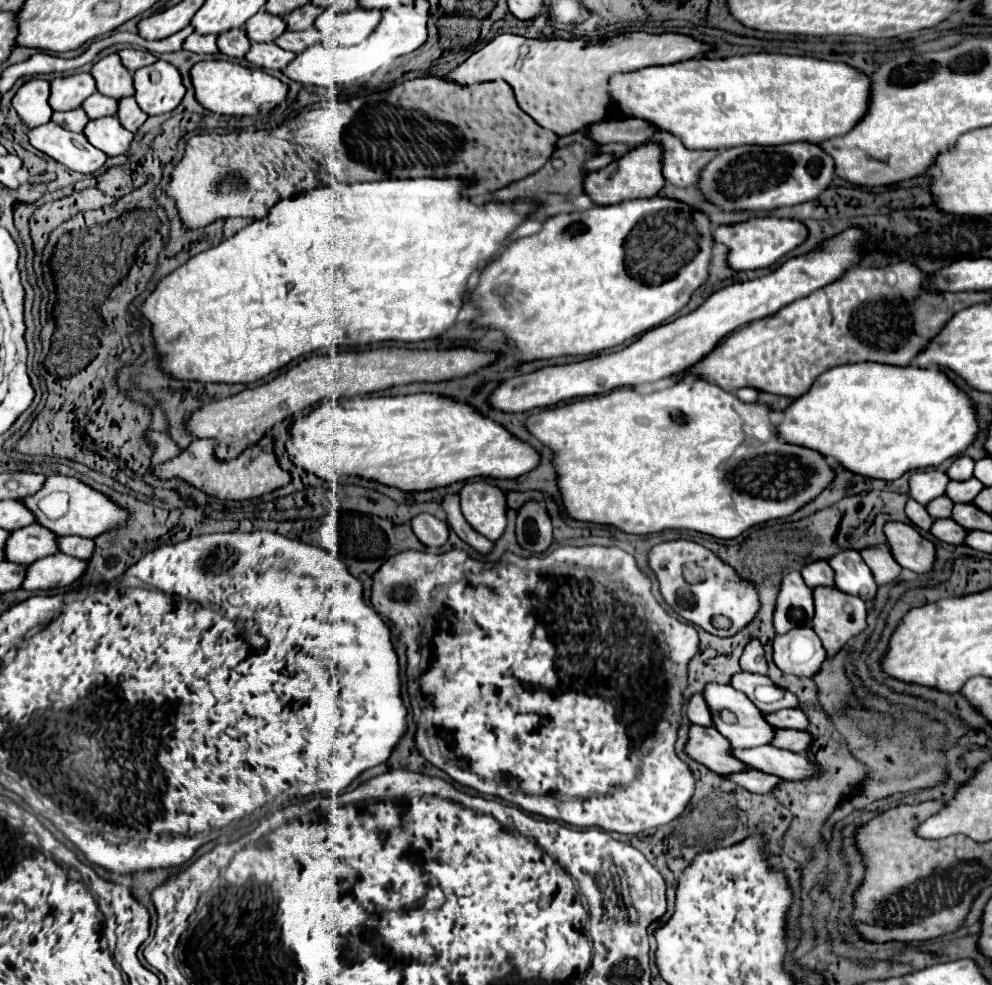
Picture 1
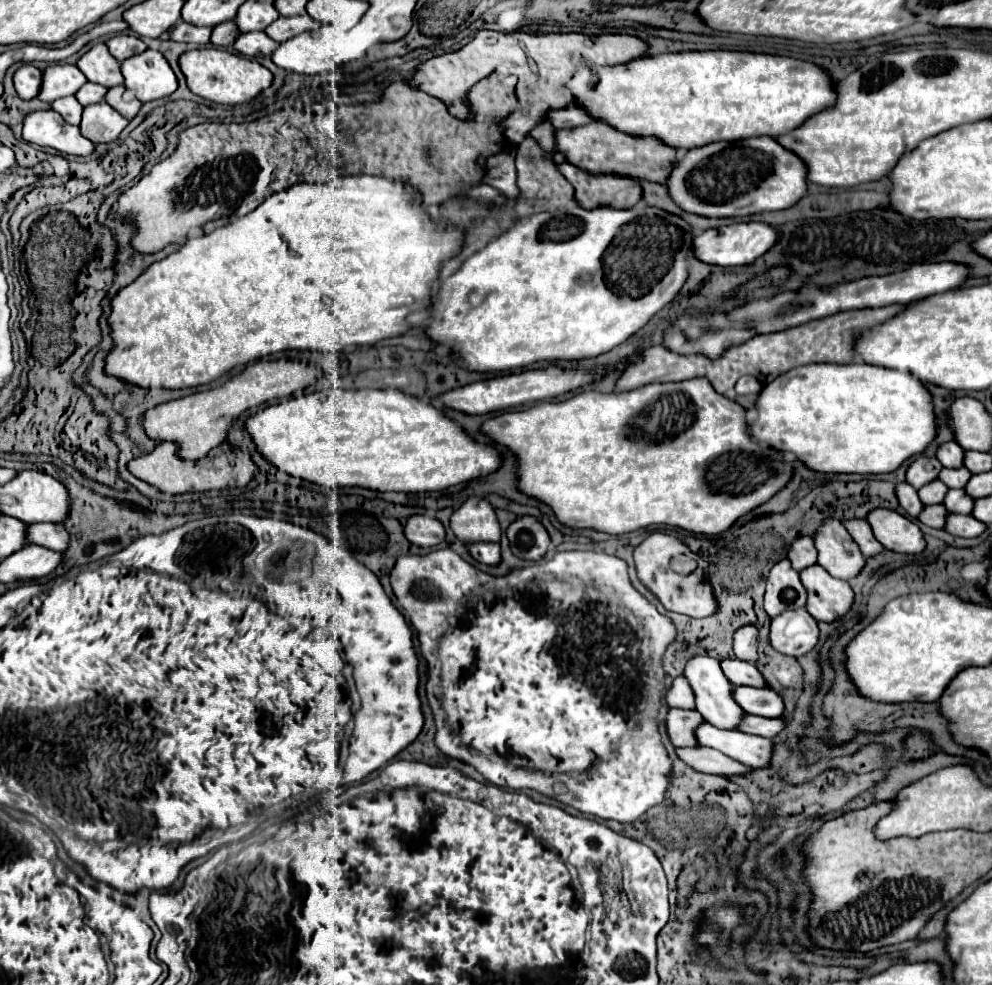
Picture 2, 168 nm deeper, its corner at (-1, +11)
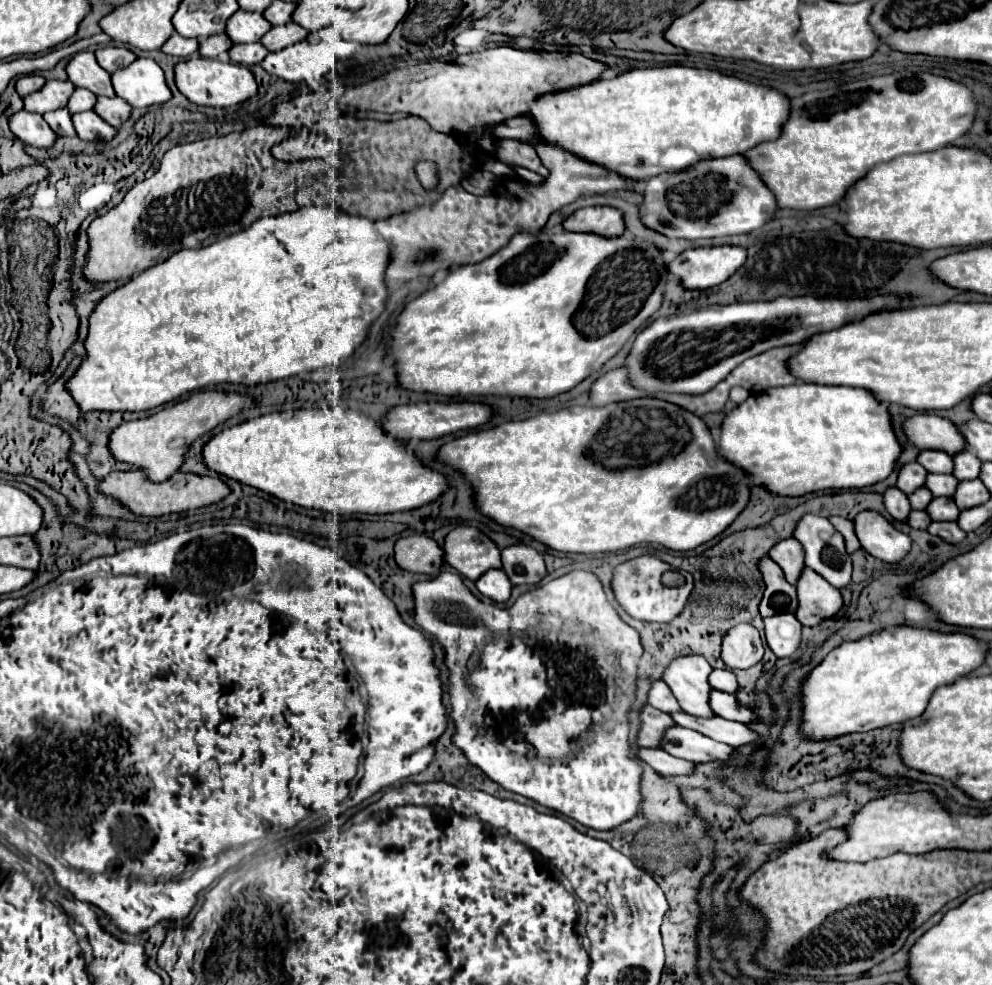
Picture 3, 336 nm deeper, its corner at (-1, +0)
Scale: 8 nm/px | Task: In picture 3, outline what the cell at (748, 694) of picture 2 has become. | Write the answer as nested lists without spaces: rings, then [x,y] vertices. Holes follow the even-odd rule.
[[[713,690],[713,692],[709,694],[709,704],[711,704],[713,712],[715,712],[717,716],[721,716],[721,718],[735,720],[735,722],[743,722],[743,724],[757,722],[755,710],[749,708],[749,706],[739,704],[739,700],[737,700],[733,694]]]

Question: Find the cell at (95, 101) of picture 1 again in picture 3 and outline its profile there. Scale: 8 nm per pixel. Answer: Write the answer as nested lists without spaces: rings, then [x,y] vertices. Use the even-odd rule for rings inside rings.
[[[77,88],[77,90],[73,92],[73,96],[71,96],[67,108],[69,108],[71,114],[77,114],[77,112],[93,110],[95,104],[97,104],[97,96],[95,96],[93,92],[89,92],[89,90],[85,90],[85,88],[83,88],[83,90]]]

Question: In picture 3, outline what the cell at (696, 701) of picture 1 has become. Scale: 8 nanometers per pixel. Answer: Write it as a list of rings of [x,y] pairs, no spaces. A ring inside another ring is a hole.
[[[657,680],[657,684],[653,684],[651,692],[649,692],[649,704],[655,706],[657,710],[665,710],[665,712],[681,712],[681,706],[677,702],[677,698],[673,696],[671,688],[663,682]]]

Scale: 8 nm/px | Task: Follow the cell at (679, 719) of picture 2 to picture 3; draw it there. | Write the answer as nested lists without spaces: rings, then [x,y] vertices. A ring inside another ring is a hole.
[[[647,704],[641,714],[641,732],[639,732],[637,744],[643,748],[659,748],[661,738],[665,736],[671,724],[675,726],[675,720],[671,718],[671,714],[661,712]]]

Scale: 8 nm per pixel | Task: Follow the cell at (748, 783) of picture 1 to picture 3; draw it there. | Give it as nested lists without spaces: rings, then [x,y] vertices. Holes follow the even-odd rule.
[[[641,748],[637,754],[641,760],[645,760],[651,768],[655,768],[659,774],[663,776],[689,776],[695,772],[695,762],[689,760],[679,760],[667,752],[663,752],[661,748],[657,750],[647,750]]]

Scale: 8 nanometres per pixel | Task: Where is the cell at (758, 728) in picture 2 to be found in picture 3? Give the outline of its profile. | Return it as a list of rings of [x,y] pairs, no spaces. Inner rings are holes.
[[[675,712],[671,714],[673,720],[683,726],[683,728],[691,728],[691,730],[697,730],[717,742],[725,742],[725,744],[731,744],[733,748],[739,748],[739,746],[747,746],[747,744],[753,744],[759,740],[759,734],[753,732],[751,728],[747,728],[745,724],[741,722],[731,722],[731,720],[725,720],[721,716],[713,716],[713,718],[697,718],[697,716],[689,716],[685,712]]]

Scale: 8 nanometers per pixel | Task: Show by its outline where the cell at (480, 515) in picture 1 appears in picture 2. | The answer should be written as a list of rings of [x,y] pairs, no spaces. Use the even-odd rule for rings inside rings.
[[[469,497],[453,515],[451,529],[455,537],[463,545],[471,545],[473,541],[493,541],[497,543],[501,537],[499,521],[493,507],[481,497]]]

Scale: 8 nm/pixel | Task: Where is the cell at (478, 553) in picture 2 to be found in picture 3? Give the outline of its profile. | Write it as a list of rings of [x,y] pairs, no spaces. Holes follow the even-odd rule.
[[[501,568],[487,570],[475,584],[481,594],[485,594],[487,598],[491,598],[495,602],[507,602],[511,596],[511,588],[513,588],[511,580],[507,578],[505,570],[501,570]]]

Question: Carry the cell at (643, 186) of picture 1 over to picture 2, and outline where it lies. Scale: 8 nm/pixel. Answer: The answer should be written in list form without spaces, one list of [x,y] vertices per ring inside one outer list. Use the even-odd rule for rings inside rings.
[[[561,163],[557,165],[557,169],[575,187],[575,199],[583,209],[597,209],[597,205],[631,209],[641,201],[641,185],[629,177],[619,175],[597,177],[569,163]]]

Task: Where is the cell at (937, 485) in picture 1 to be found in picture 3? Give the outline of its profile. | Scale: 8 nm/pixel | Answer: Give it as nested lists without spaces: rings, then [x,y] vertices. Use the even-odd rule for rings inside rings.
[[[911,462],[901,468],[897,478],[897,488],[903,490],[905,494],[913,494],[915,490],[925,486],[925,480],[927,480],[927,470],[919,462]]]

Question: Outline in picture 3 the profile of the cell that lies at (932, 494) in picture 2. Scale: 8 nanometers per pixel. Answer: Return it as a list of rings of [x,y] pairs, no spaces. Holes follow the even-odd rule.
[[[919,488],[917,492],[913,492],[913,496],[909,496],[913,510],[927,510],[931,500],[933,500],[933,494],[929,492],[929,488]]]

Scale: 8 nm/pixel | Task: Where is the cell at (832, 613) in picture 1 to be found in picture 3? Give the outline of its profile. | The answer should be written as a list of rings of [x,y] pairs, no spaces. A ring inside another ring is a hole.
[[[805,568],[797,582],[797,620],[803,626],[817,626],[823,618],[835,616],[843,606],[843,596],[837,588],[825,582],[817,572]]]

